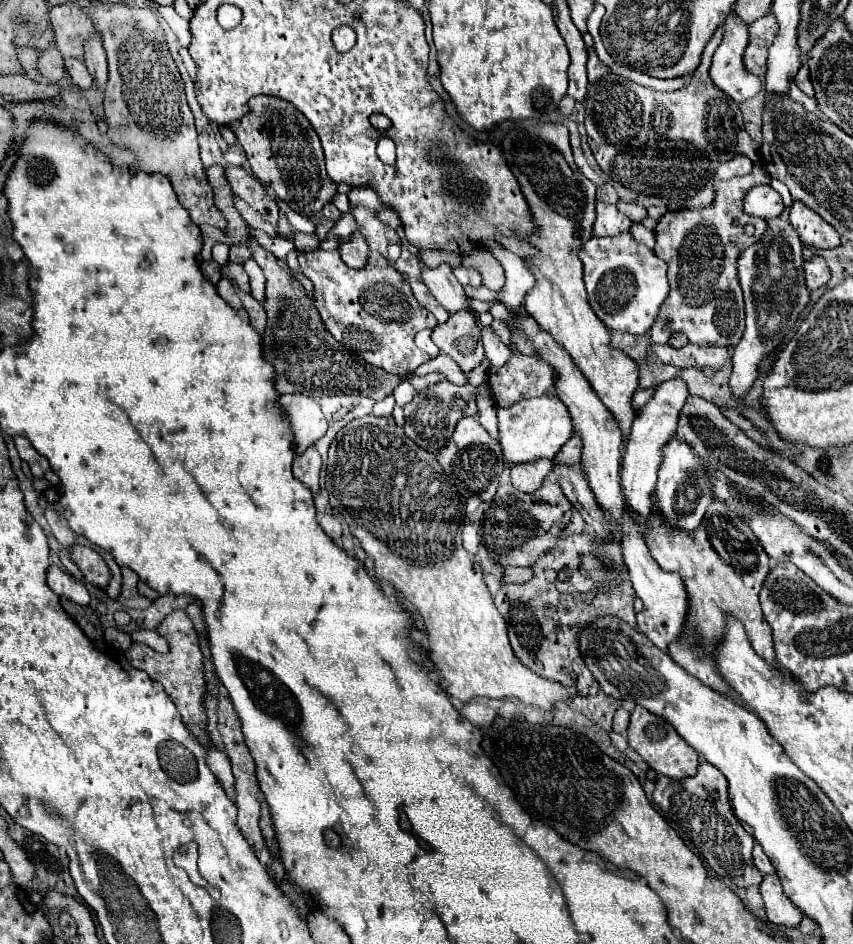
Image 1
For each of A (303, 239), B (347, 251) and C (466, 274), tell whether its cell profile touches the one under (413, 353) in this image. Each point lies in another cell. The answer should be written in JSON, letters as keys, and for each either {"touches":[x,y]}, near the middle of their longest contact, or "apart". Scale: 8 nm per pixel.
{"A":{"touches":[309,251]},"B":{"touches":[351,266]},"C":"apart"}

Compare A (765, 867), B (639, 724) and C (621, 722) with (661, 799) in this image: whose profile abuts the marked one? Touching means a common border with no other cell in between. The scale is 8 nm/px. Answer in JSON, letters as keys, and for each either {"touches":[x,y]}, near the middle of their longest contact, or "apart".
{"A":{"touches":[754,863]},"B":{"touches":[681,778]},"C":"apart"}

